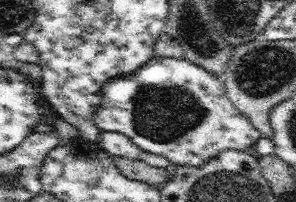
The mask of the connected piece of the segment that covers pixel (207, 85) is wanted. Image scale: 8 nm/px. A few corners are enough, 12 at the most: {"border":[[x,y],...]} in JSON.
{"border":[[155,56],[109,80],[93,119],[199,167],[261,132],[222,76]]}

